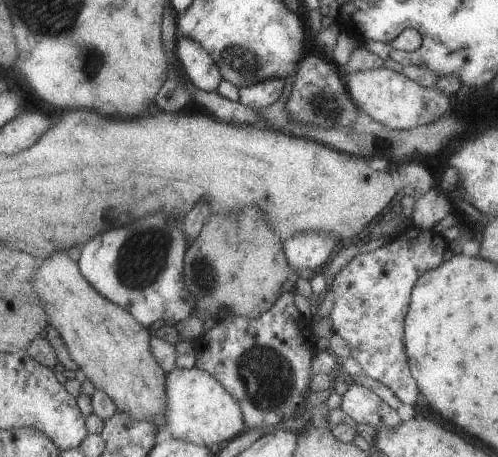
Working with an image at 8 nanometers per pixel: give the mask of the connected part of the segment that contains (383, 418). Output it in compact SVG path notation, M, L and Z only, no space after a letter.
M349 380L349 389L342 400L341 409L357 423L366 423L375 429L394 428L403 423L396 409L358 382Z

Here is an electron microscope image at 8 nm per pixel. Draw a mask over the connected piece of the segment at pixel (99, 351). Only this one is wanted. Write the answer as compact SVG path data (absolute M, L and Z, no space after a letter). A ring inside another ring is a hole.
M67 251L50 256L44 266L34 274L34 288L46 311L49 324L58 329L64 339L74 362L83 370L86 378L98 391L105 392L117 406L118 412L128 413L134 420L149 420L161 432L166 434L167 426L167 372L158 364L152 354L150 339L152 331L143 327L125 308L118 307L104 298L84 278L78 263L72 261Z

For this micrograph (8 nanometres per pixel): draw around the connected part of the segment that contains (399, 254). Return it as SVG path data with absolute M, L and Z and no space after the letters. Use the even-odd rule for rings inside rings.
M411 226L383 247L371 253L358 254L335 274L333 287L335 303L331 310L333 330L347 342L351 356L366 372L366 376L382 382L394 391L403 404L416 406L416 396L420 394L416 380L413 379L408 355L405 349L405 318L409 311L411 292L422 274L435 269L444 261L443 254L449 248L449 242L441 233L433 230L423 231Z

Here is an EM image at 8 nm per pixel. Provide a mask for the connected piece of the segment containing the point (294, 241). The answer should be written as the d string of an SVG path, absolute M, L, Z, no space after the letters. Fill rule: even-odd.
M294 233L292 237L283 242L283 249L290 266L300 273L306 268L314 270L314 268L322 268L324 264L328 264L330 253L340 245L338 239L329 233Z

